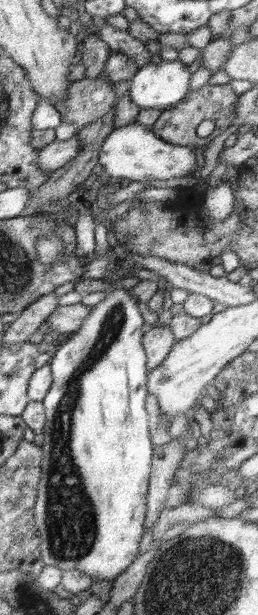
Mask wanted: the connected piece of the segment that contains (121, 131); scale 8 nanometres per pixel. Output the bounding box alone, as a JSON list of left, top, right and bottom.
[98,122,198,183]

